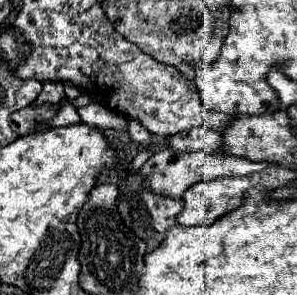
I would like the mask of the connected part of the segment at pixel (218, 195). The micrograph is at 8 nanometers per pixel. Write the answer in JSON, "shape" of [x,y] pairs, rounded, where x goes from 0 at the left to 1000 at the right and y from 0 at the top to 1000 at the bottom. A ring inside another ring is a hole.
{"shape":[[[788,600],[788,607],[727,607],[707,620],[653,620],[613,661],[620,708],[593,736],[599,763],[707,763],[761,715],[808,695],[795,675],[828,641],[855,627],[855,600]]]}

